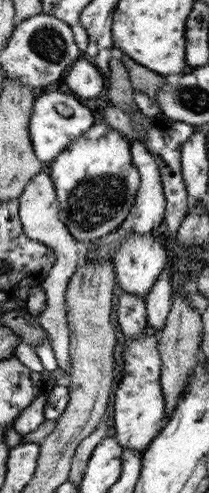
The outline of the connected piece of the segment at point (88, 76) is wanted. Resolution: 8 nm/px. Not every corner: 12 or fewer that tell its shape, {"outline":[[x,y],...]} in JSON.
{"outline":[[79,58],[63,81],[81,100],[107,87],[105,76]]}

